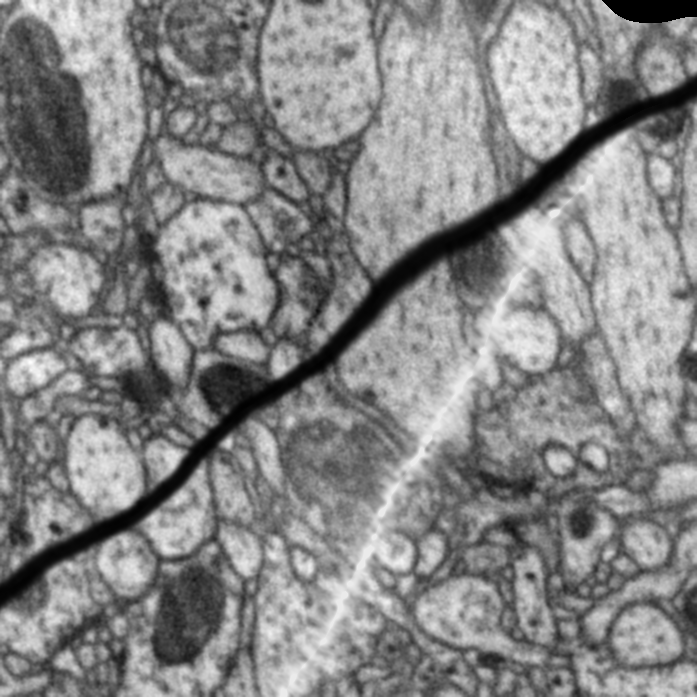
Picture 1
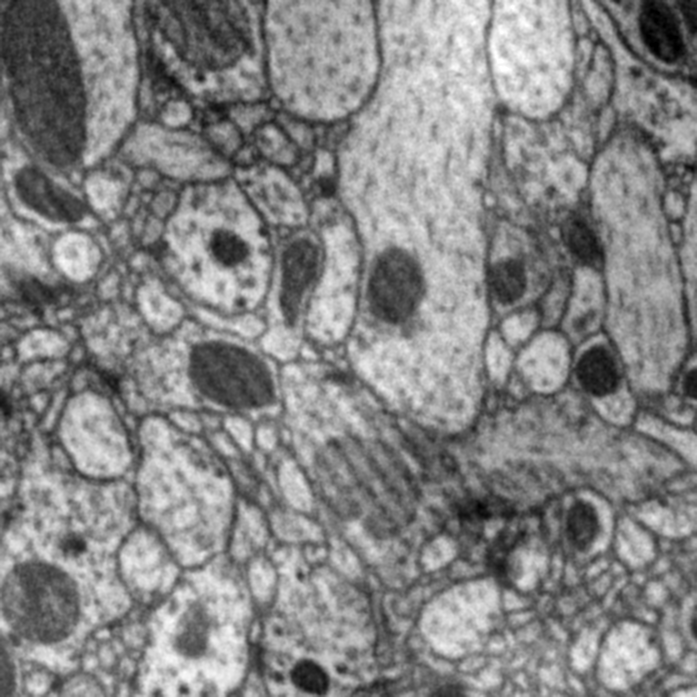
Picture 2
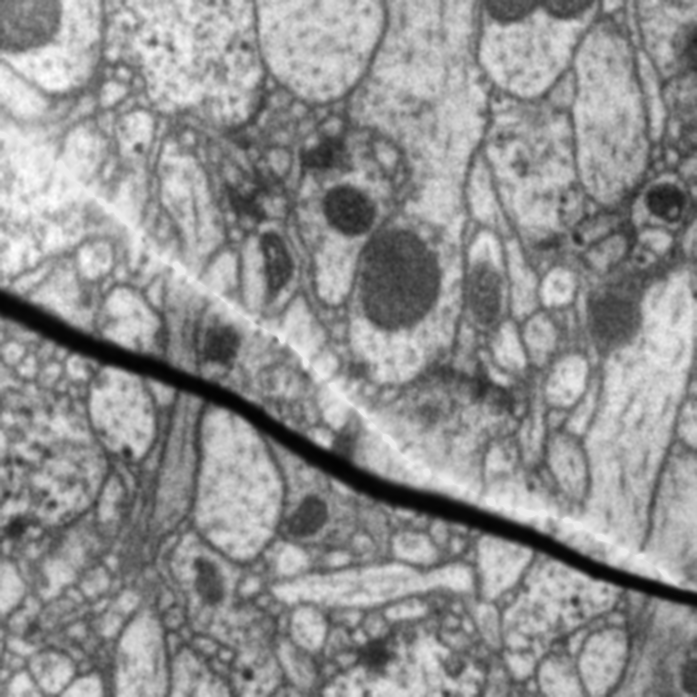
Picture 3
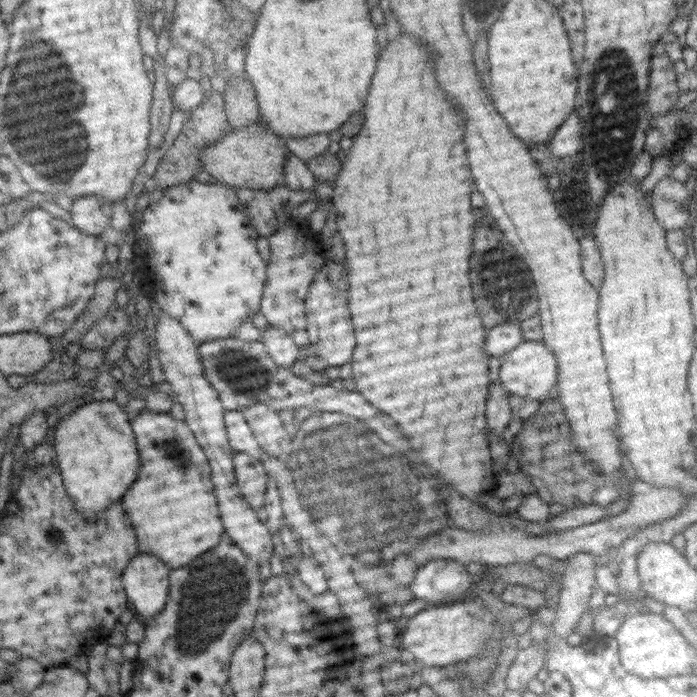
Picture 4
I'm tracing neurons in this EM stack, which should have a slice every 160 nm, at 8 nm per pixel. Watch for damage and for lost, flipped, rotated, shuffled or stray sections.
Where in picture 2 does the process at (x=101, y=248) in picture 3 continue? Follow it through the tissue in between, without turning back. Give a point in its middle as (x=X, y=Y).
(x=76, y=255)

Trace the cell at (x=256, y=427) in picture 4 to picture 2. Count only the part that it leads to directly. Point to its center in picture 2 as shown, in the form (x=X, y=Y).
(x=293, y=484)

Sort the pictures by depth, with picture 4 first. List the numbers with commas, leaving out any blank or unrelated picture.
4, 1, 2, 3

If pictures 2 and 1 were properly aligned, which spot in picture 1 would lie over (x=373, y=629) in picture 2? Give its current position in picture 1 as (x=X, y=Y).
(x=372, y=613)

